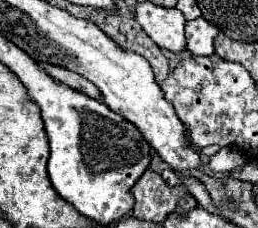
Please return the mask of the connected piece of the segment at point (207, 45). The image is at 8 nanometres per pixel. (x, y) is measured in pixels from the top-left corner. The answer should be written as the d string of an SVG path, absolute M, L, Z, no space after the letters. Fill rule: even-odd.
M203 18L187 22L187 26L185 26L187 50L193 56L211 56L211 54L215 54L215 36L217 34L219 34L217 26L209 24Z

